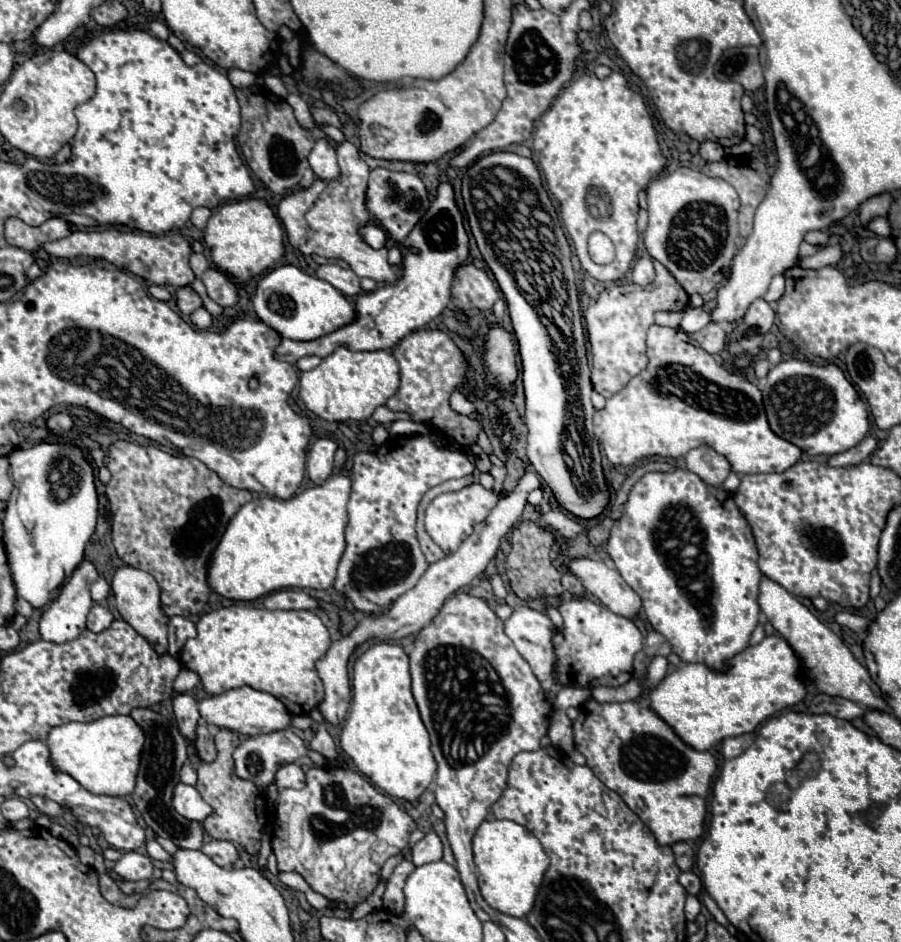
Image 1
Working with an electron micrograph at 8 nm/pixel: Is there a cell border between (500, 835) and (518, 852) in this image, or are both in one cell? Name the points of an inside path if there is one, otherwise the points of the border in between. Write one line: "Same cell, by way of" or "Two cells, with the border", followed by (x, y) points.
Same cell, by way of (509, 857)

